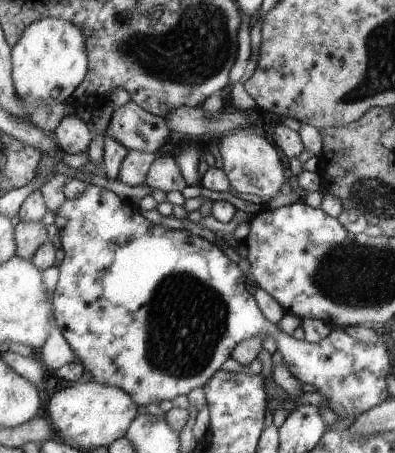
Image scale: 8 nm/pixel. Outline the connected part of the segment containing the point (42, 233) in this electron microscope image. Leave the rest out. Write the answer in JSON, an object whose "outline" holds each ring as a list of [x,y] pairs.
{"outline":[[[22,220],[16,227],[16,236],[18,255],[26,260],[35,258],[35,254],[51,238],[43,220]]]}

